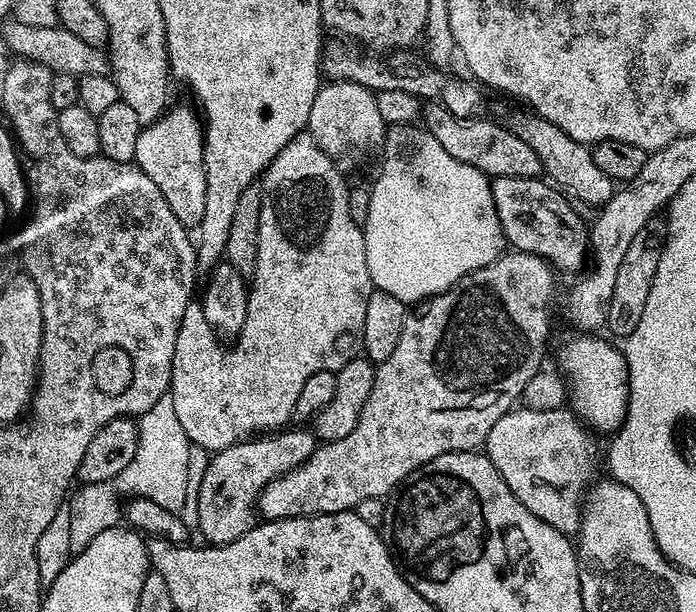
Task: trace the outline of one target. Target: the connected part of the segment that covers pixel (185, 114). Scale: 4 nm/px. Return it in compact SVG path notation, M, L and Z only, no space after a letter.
M169 107L164 115L153 124L141 127L138 134L138 146L134 146L136 159L134 163L140 167L142 174L162 190L162 198L166 198L166 206L174 210L174 218L182 222L189 230L199 229L202 222L202 210L206 210L206 170L204 169L204 129L202 120L195 111L188 108Z

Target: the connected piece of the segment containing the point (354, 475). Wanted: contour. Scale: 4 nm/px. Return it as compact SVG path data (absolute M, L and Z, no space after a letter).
M515 250L505 251L494 262L477 266L454 286L450 286L445 292L439 292L437 296L431 296L428 300L421 300L409 311L406 322L402 326L402 334L398 338L398 347L394 354L386 358L386 362L376 365L374 374L374 386L370 388L370 398L366 398L366 406L362 406L362 414L358 418L358 426L346 438L341 440L329 440L321 443L314 450L314 454L305 464L299 464L297 468L291 468L286 474L274 478L260 492L258 512L264 520L285 520L286 518L298 518L299 516L321 516L322 514L334 514L335 512L350 512L366 498L384 498L393 492L401 482L414 470L426 466L426 462L434 462L442 454L451 452L471 452L483 445L484 439L490 434L494 422L502 418L502 414L512 411L514 405L523 397L526 386L534 374L541 371L544 360L544 351L548 348L548 335L552 332L552 312L548 309L548 303L556 296L556 276L551 264L540 256L529 252Z

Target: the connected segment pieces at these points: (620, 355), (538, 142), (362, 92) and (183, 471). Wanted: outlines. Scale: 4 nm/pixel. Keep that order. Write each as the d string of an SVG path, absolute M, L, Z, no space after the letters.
M576 334L573 340L566 341L560 352L558 368L570 389L571 411L575 412L593 433L614 434L620 429L628 413L628 367L623 351L617 345L615 348L598 337L596 334Z
M531 110L523 111L514 113L509 120L506 120L506 127L515 136L522 138L522 142L526 142L526 146L530 146L530 150L534 150L534 154L538 154L538 162L543 175L573 201L579 202L581 205L584 203L603 206L612 197L614 182L606 174L602 174L602 169L594 162L591 147L570 138L570 134L566 134L566 130L554 126L554 122L537 116Z
M333 80L325 83L314 98L314 106L310 106L307 135L331 160L341 165L356 164L371 152L379 153L384 146L385 131L376 92L354 81Z
M171 393L163 395L151 410L138 418L138 449L134 459L122 470L121 474L106 482L84 484L71 497L70 546L73 553L81 552L102 531L115 527L120 520L120 498L144 499L163 506L166 510L181 513L183 506L190 498L190 451L192 445L186 438L186 432L179 424L175 413Z

